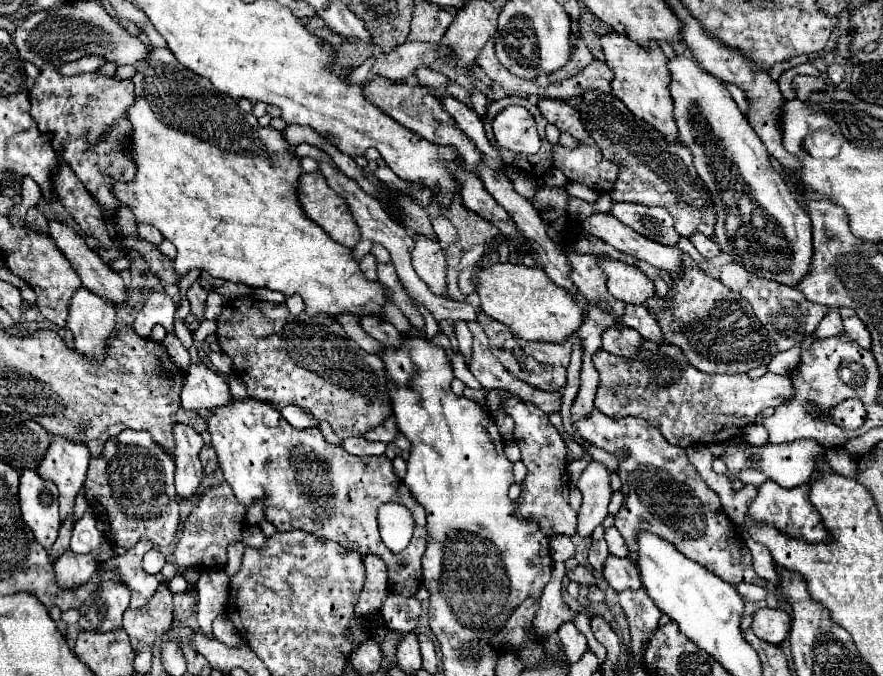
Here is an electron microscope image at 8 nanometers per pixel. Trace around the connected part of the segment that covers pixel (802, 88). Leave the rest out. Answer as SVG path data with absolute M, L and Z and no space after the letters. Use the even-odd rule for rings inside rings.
M796 76L792 80L792 88L798 96L798 100L806 102L810 98L812 92L824 92L826 90L826 82L824 78L812 78L812 76Z

